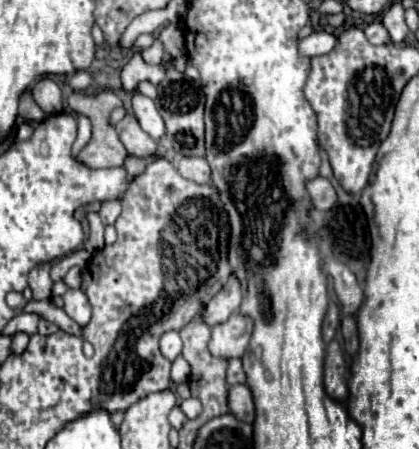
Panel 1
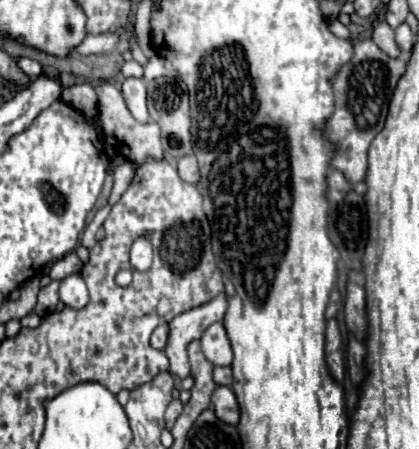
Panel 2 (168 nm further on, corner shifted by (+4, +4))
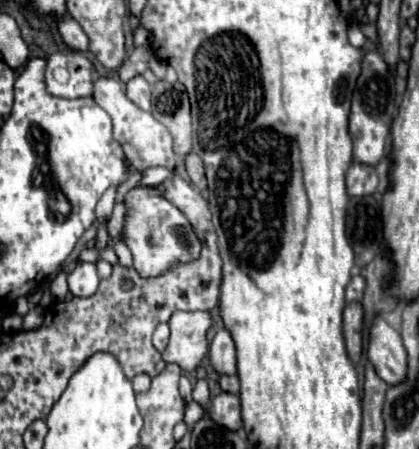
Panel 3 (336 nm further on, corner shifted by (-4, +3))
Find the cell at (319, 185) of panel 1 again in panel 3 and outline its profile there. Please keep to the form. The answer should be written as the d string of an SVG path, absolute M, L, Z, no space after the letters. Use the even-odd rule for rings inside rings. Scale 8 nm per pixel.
M352 163L348 173L346 173L346 187L348 193L354 197L362 197L366 193L376 191L376 177L374 177L374 167L364 165L364 163Z

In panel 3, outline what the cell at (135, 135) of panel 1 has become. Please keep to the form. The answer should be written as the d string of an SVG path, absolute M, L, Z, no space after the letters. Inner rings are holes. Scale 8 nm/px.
M100 77L94 83L94 101L112 117L114 123L114 139L122 145L126 159L136 169L148 169L148 167L174 167L174 151L172 151L172 137L168 129L160 121L156 121L148 111L142 111L138 105L134 105L126 93L120 81L112 77Z

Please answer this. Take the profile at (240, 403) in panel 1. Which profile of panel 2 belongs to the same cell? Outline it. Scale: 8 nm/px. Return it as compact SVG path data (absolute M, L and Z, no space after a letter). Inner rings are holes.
M218 386L212 394L212 404L214 404L214 412L216 416L226 422L236 426L240 420L240 408L238 408L238 400L236 394L230 386Z

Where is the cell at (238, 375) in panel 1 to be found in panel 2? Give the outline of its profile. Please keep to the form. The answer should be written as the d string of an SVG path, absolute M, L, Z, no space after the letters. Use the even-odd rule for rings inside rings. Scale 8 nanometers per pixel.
M216 366L214 368L214 382L218 386L230 386L232 384L232 368L230 366Z

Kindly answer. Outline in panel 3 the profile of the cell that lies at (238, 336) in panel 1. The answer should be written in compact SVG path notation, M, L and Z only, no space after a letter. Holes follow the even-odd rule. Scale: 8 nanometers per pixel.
M220 329L210 343L210 363L220 375L236 375L236 347L226 329Z

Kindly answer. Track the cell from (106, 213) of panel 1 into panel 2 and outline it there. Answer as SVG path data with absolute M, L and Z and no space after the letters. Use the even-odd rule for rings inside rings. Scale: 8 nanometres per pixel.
M124 162L124 164L114 168L114 188L112 188L112 194L108 198L110 206L114 206L120 200L120 196L126 192L132 176L134 176L134 166L130 162Z

